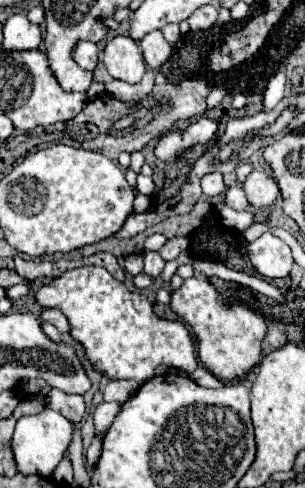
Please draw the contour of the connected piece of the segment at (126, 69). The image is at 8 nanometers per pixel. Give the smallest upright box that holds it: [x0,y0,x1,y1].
[103,36,145,84]

